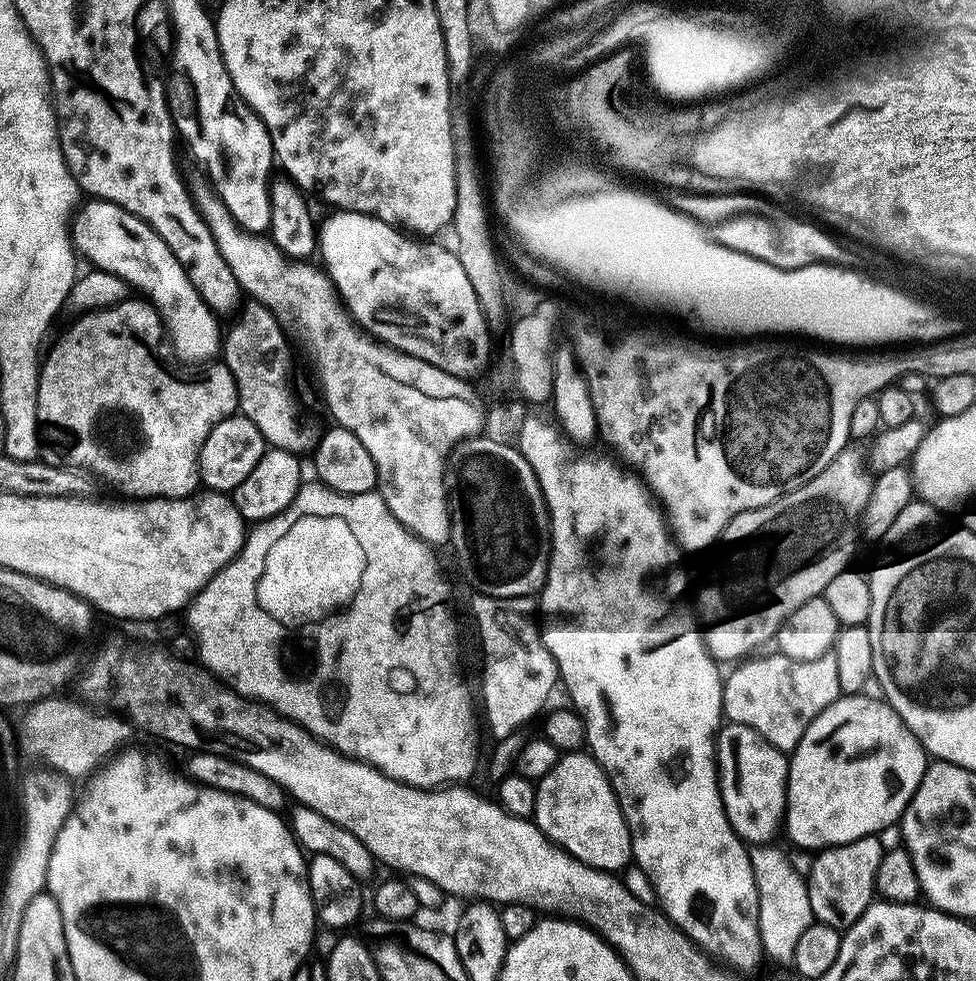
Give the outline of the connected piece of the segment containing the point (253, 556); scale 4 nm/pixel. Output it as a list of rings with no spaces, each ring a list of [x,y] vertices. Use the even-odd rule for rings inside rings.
[[[319,482],[305,483],[284,512],[259,521],[253,528],[256,529],[247,533],[239,554],[202,589],[187,609],[188,624],[192,627],[190,632],[198,645],[199,663],[233,692],[269,705],[273,712],[296,721],[317,740],[323,740],[345,756],[372,765],[391,780],[425,790],[448,786],[453,782],[468,782],[476,772],[478,729],[474,726],[472,712],[468,712],[468,696],[464,696],[464,688],[460,688],[460,680],[456,680],[454,638],[458,628],[452,625],[448,580],[440,573],[440,564],[432,553],[435,551],[427,542],[408,531],[406,525],[398,522],[379,491],[347,496]]]

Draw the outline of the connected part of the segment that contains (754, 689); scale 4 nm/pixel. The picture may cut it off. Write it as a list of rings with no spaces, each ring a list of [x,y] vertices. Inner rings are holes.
[[[832,654],[813,660],[791,660],[781,655],[748,658],[728,680],[723,681],[722,687],[723,715],[731,723],[754,729],[762,739],[770,741],[785,754],[798,746],[810,722],[842,695],[838,686],[838,662]]]

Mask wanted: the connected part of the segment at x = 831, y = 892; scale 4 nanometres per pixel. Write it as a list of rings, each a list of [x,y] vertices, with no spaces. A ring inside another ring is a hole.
[[[879,835],[858,838],[854,842],[835,844],[815,853],[812,868],[806,873],[812,915],[821,924],[846,930],[873,903],[878,866],[884,857]]]

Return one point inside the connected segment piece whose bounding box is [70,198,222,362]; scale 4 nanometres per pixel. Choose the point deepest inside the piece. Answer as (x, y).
(113, 240)

